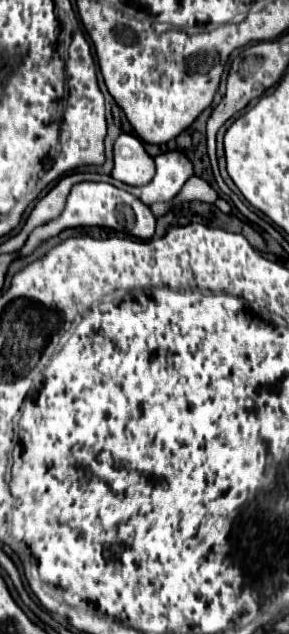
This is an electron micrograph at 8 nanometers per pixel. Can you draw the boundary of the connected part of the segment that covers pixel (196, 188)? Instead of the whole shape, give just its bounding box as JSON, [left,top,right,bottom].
[173,177,217,203]

